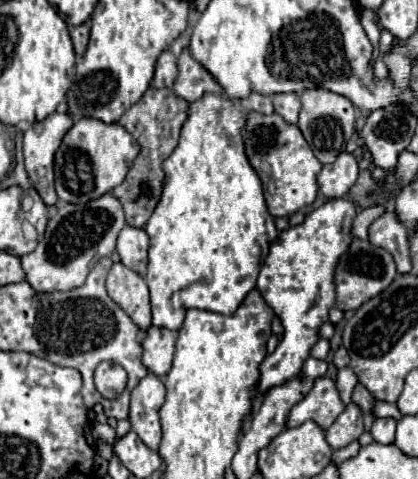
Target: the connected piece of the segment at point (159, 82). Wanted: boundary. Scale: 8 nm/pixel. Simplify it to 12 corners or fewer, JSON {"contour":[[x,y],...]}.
{"contour":[[161,52],[153,88],[171,88],[177,78],[177,58]]}

